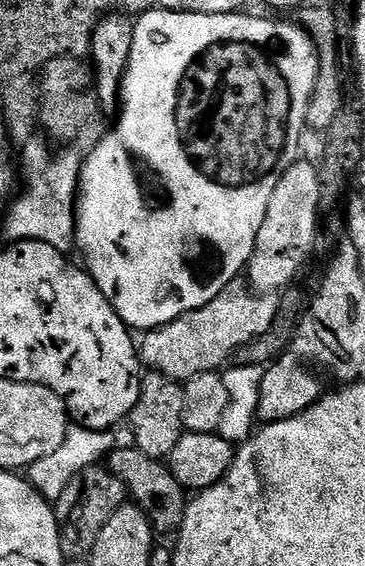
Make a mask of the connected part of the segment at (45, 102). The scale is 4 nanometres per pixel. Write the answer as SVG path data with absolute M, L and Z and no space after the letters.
M58 55L56 59L50 59L43 66L42 71L37 76L37 98L39 101L39 115L37 123L40 128L43 127L55 139L60 139L60 144L71 145L75 138L83 131L83 126L91 119L94 111L100 110L99 95L95 92L95 77L86 62L82 58L73 55Z

